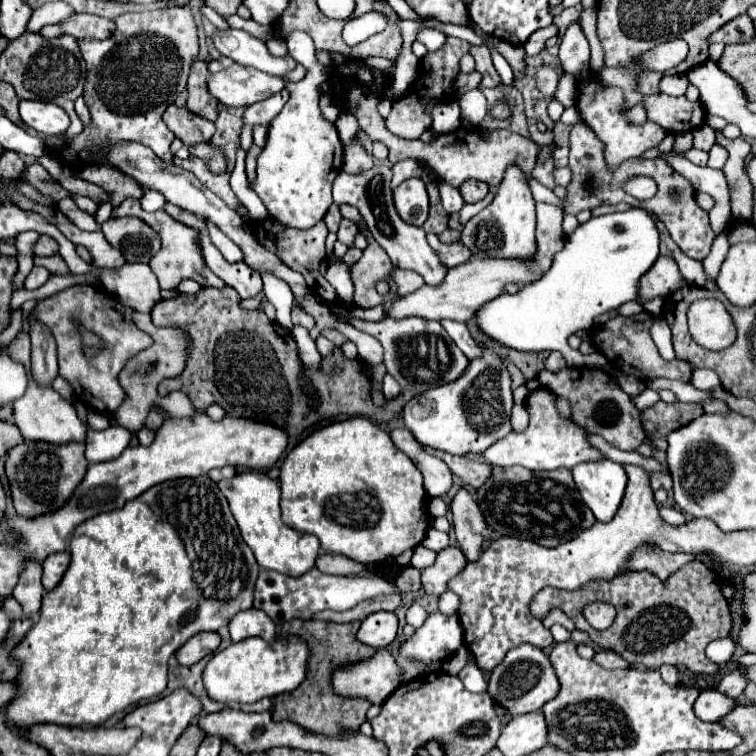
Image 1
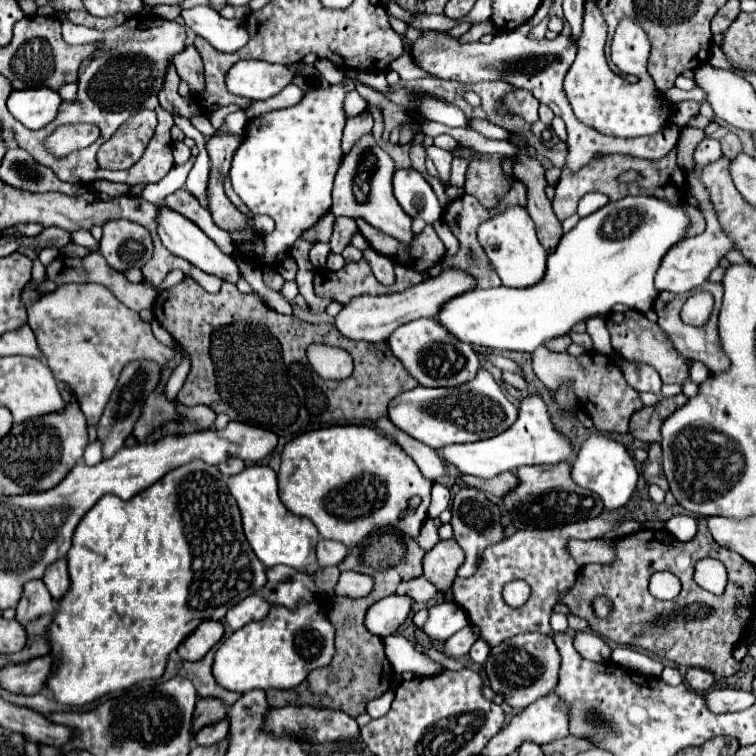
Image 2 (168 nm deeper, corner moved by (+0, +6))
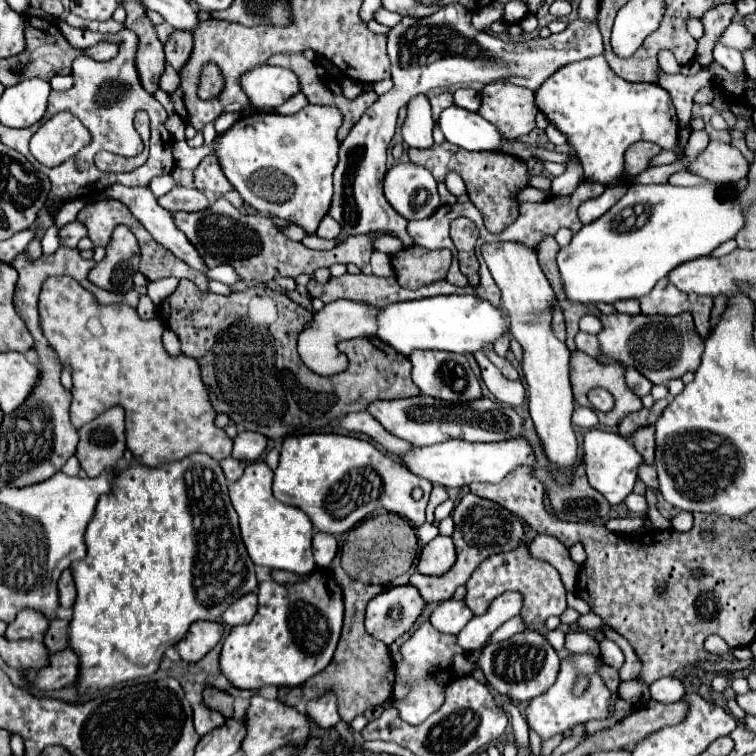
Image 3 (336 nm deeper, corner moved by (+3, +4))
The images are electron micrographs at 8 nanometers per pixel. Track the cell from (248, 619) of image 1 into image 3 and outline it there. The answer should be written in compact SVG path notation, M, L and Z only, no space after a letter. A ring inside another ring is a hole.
M250 592L250 594L242 596L242 600L236 600L226 608L226 612L222 614L222 622L226 622L228 626L248 624L252 620L252 616L256 614L256 606L258 606L256 594Z

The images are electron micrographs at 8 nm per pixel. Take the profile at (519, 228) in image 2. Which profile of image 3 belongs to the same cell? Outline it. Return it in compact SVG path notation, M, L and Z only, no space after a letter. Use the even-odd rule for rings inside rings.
M518 242L486 244L482 246L482 256L492 272L492 278L498 280L496 284L502 292L502 306L510 316L510 332L524 350L522 370L528 384L528 408L544 456L548 458L550 464L556 466L558 472L562 474L572 472L578 456L578 444L570 420L574 412L574 396L568 378L570 352L566 344L562 344L552 332L552 308L554 308L552 286L546 280L542 268L538 266L536 252L524 248Z

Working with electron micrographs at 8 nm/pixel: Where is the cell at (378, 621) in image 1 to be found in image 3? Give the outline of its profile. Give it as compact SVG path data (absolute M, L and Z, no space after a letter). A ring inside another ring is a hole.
M412 584L384 590L368 602L366 632L390 646L414 626L424 606L424 598Z

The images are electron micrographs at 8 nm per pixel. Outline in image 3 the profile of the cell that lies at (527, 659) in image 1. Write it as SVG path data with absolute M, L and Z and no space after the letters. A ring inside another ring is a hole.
M526 630L512 636L510 640L484 646L478 658L478 666L494 690L510 696L516 702L528 702L544 694L554 684L560 668L560 658L556 650L548 644L546 636L542 636L540 632Z

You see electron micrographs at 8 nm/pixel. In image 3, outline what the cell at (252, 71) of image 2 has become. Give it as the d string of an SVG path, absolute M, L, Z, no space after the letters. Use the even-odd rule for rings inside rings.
M268 64L246 72L240 84L254 108L278 108L300 92L300 82L292 70Z

